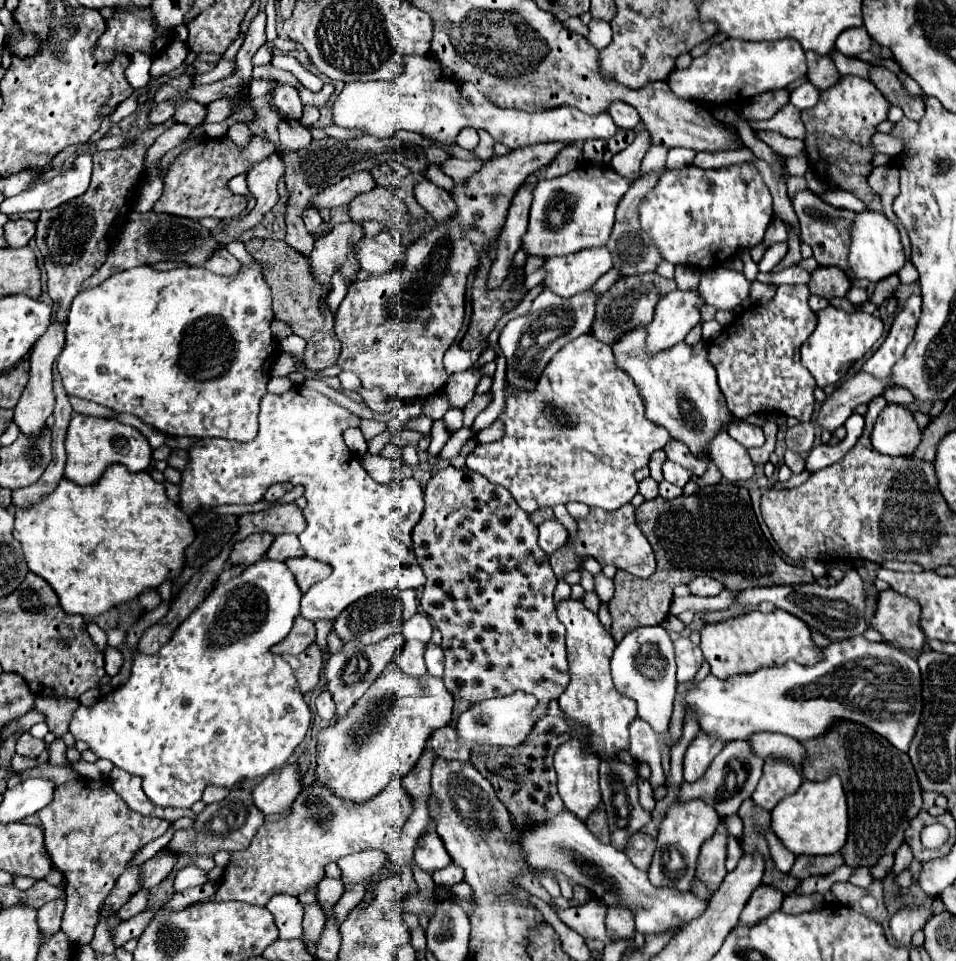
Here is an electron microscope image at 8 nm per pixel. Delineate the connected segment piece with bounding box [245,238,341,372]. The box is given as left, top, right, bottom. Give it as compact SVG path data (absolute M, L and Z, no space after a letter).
M252 238L245 243L245 246L249 254L263 266L265 282L269 284L273 292L275 318L289 324L293 334L301 336L307 342L307 348L303 352L305 366L313 372L333 366L339 358L341 344L333 330L333 324L335 324L333 312L325 300L329 294L329 288L315 280L309 260L301 256L301 252L297 252L295 248L289 248L289 244L283 240L265 239L261 247L261 239Z

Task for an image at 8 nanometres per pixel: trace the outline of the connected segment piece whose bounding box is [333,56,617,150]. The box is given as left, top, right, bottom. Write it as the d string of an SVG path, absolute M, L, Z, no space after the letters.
M405 56L403 72L391 82L347 82L333 104L333 122L337 126L365 130L377 138L391 138L397 130L411 130L443 144L455 142L459 130L471 126L475 130L487 130L493 140L511 150L539 142L577 144L591 138L609 138L617 132L617 124L613 124L613 118L607 112L589 116L569 106L545 112L497 108L485 94L477 92L473 84L461 82L433 56Z

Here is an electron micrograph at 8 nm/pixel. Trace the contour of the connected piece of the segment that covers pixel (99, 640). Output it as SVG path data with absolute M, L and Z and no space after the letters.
M87 622L87 632L89 632L91 640L97 644L97 648L103 650L105 644L107 644L107 640L105 640L105 632L103 632L97 624L93 624L93 622Z

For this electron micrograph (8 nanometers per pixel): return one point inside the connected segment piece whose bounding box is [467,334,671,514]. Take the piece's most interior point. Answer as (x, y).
(580, 435)

